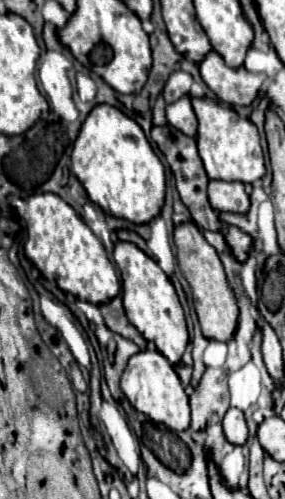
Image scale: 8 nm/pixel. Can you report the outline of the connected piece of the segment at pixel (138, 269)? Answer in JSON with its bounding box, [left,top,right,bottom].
[113,242,189,364]

